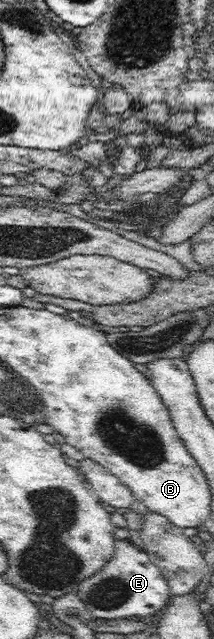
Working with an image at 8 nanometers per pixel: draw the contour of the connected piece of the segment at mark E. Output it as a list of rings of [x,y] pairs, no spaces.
[[[128,539],[116,540],[114,558],[93,576],[82,582],[76,593],[94,619],[140,620],[154,617],[168,604],[171,596],[166,578],[140,546]]]

